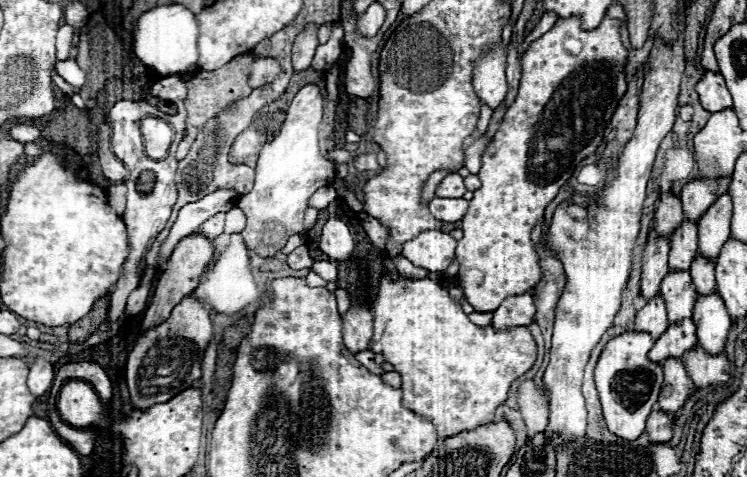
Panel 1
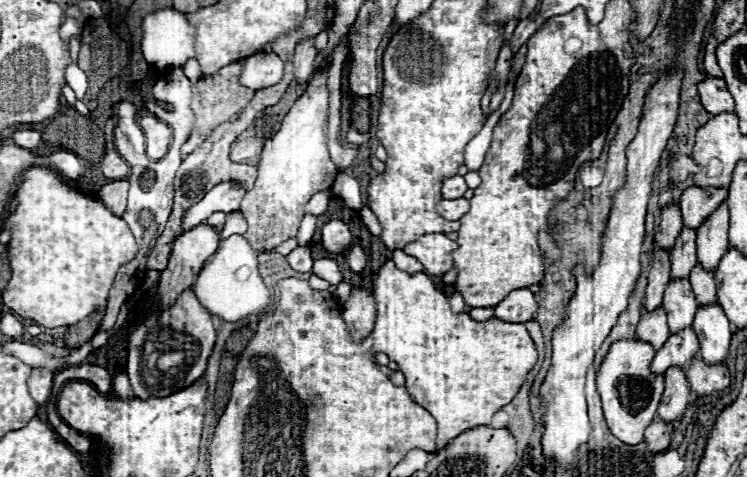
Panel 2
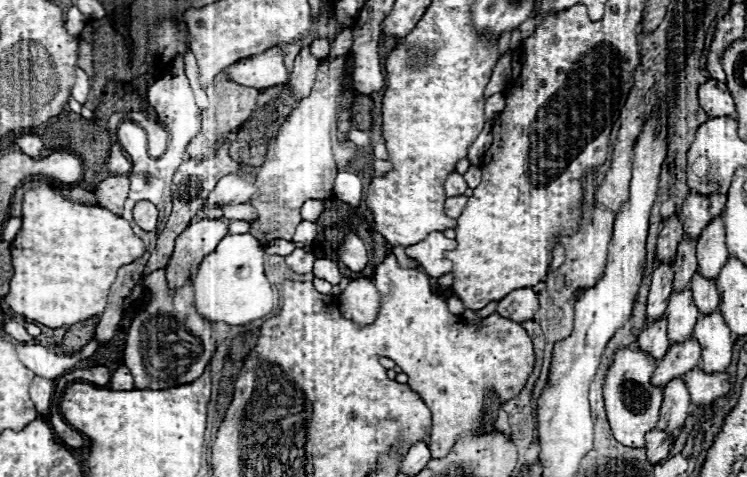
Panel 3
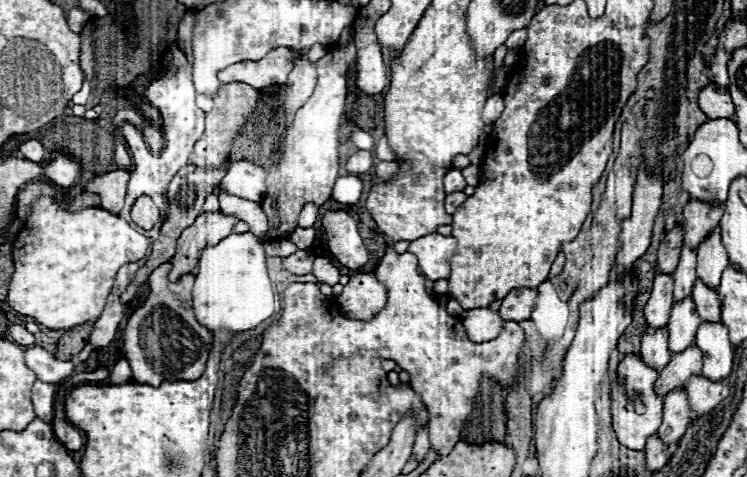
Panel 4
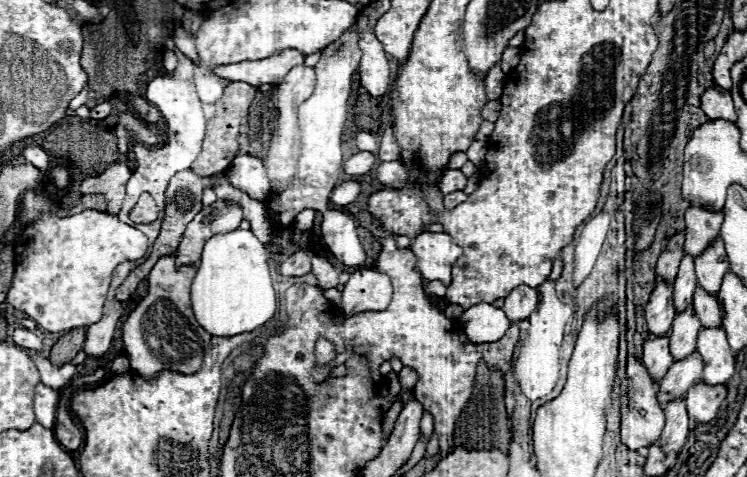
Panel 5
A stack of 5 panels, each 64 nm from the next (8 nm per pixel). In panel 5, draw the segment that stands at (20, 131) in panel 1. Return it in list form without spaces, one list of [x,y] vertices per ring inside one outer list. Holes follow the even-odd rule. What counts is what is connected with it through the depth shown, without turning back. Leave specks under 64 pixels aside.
[[[32,144],[32,146],[26,146],[24,150],[22,150],[22,158],[26,160],[26,162],[30,162],[30,164],[34,164],[36,168],[40,168],[46,176],[50,176],[50,156],[38,146],[38,144]]]

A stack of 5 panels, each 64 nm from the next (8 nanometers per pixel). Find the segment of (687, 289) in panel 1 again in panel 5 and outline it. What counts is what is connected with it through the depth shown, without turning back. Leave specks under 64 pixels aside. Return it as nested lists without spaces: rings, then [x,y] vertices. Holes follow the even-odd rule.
[[[688,306],[684,312],[676,312],[670,330],[670,352],[676,360],[682,360],[696,350],[696,336],[700,328],[702,324],[696,320],[692,306]]]

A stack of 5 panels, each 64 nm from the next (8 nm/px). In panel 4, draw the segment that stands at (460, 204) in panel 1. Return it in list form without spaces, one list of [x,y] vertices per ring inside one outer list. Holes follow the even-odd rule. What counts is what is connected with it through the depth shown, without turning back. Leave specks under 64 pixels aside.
[[[464,192],[448,194],[448,196],[446,196],[446,212],[448,212],[448,214],[454,214],[454,212],[460,208],[460,204],[464,204],[466,198],[468,198],[468,196],[466,196]]]

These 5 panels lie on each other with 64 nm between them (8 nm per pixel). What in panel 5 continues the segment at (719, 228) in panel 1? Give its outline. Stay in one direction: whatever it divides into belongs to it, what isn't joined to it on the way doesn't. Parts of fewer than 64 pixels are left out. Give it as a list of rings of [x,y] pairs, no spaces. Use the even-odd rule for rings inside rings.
[[[716,238],[712,244],[708,244],[708,248],[696,258],[696,274],[698,274],[698,284],[710,292],[710,294],[718,294],[720,284],[724,274],[730,270],[726,252],[724,252],[724,244],[720,238]]]

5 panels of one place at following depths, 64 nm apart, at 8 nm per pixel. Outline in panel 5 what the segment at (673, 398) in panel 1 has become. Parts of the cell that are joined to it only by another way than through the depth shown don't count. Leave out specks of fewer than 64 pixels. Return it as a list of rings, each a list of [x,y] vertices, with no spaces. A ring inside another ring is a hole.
[[[684,398],[680,400],[672,400],[666,404],[664,408],[666,412],[666,426],[658,438],[658,444],[662,446],[662,450],[666,454],[674,452],[678,454],[686,442],[688,436],[688,412],[686,412],[686,404]]]

